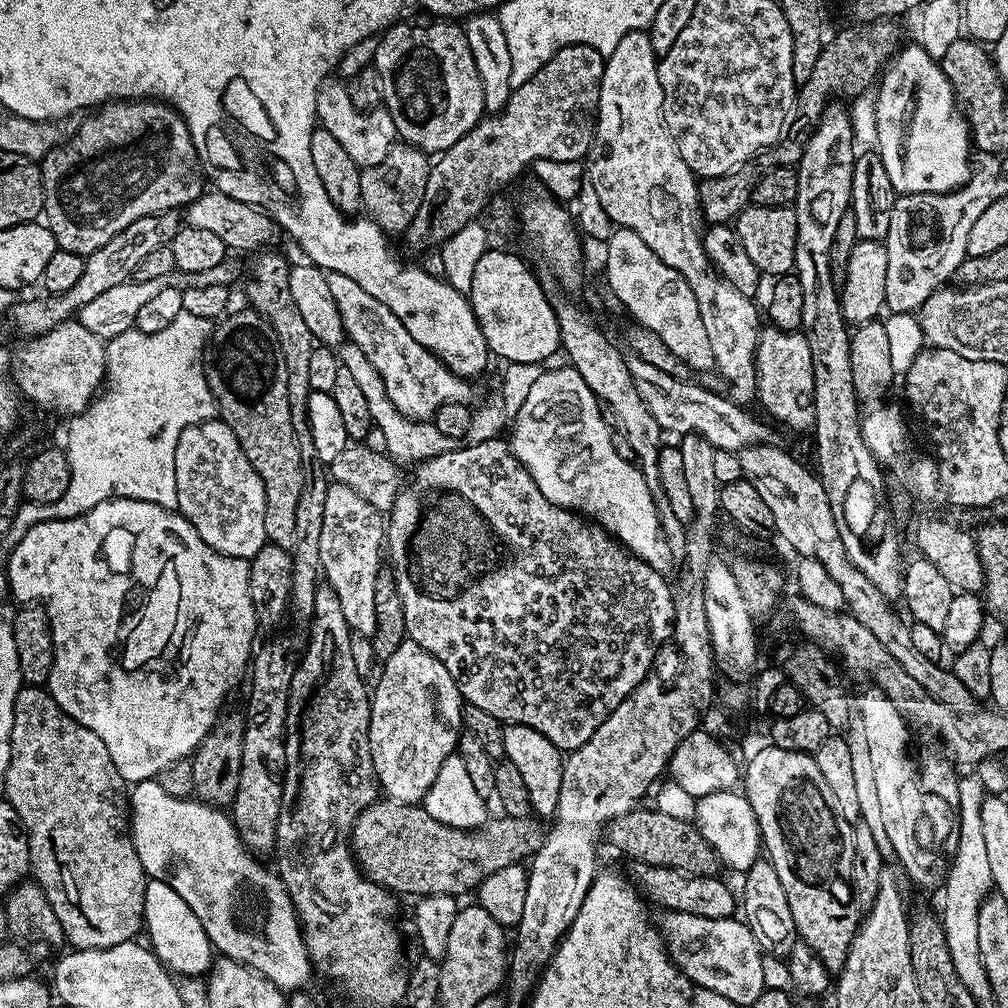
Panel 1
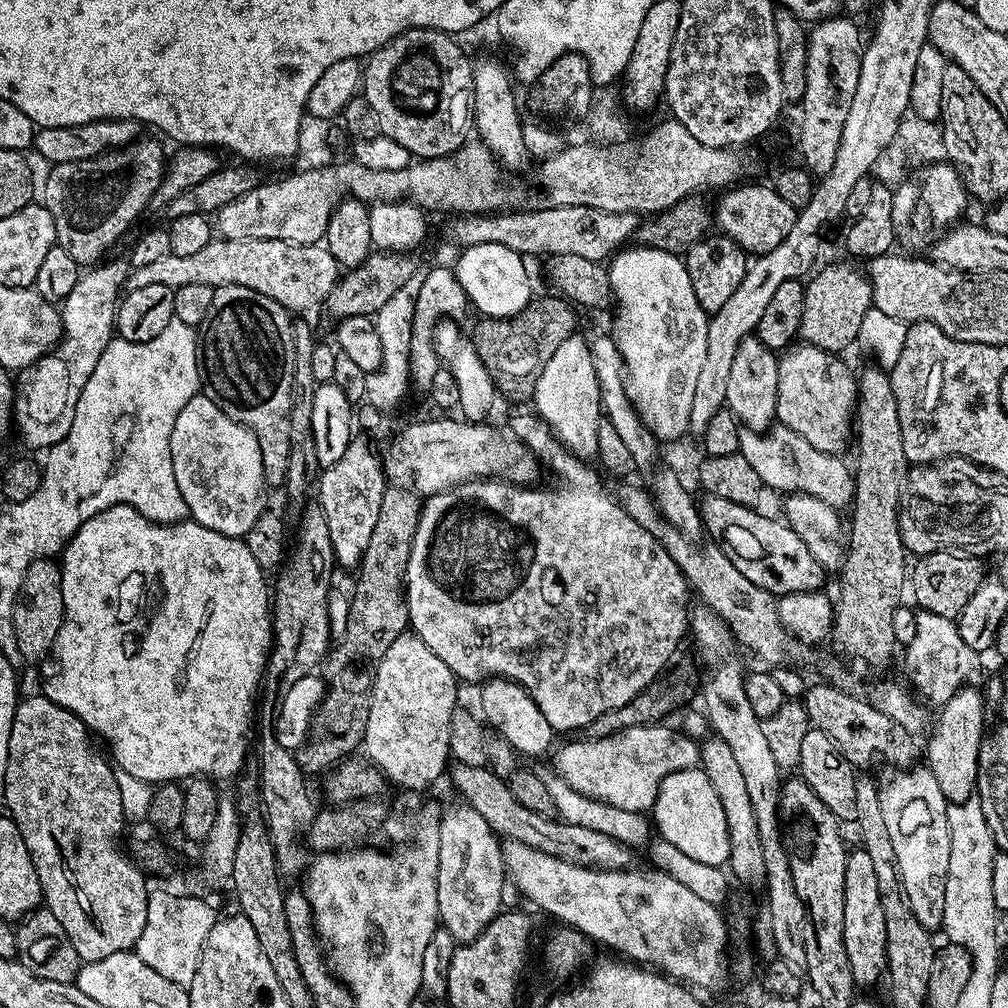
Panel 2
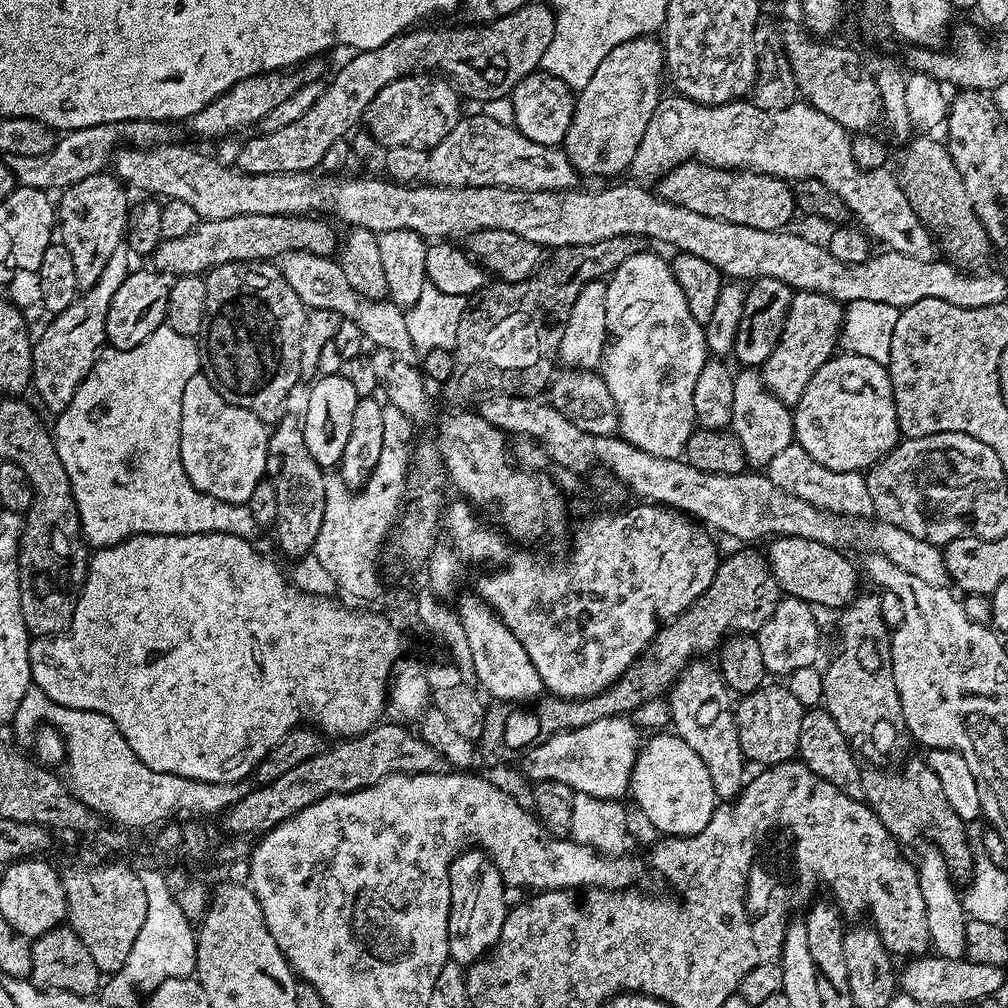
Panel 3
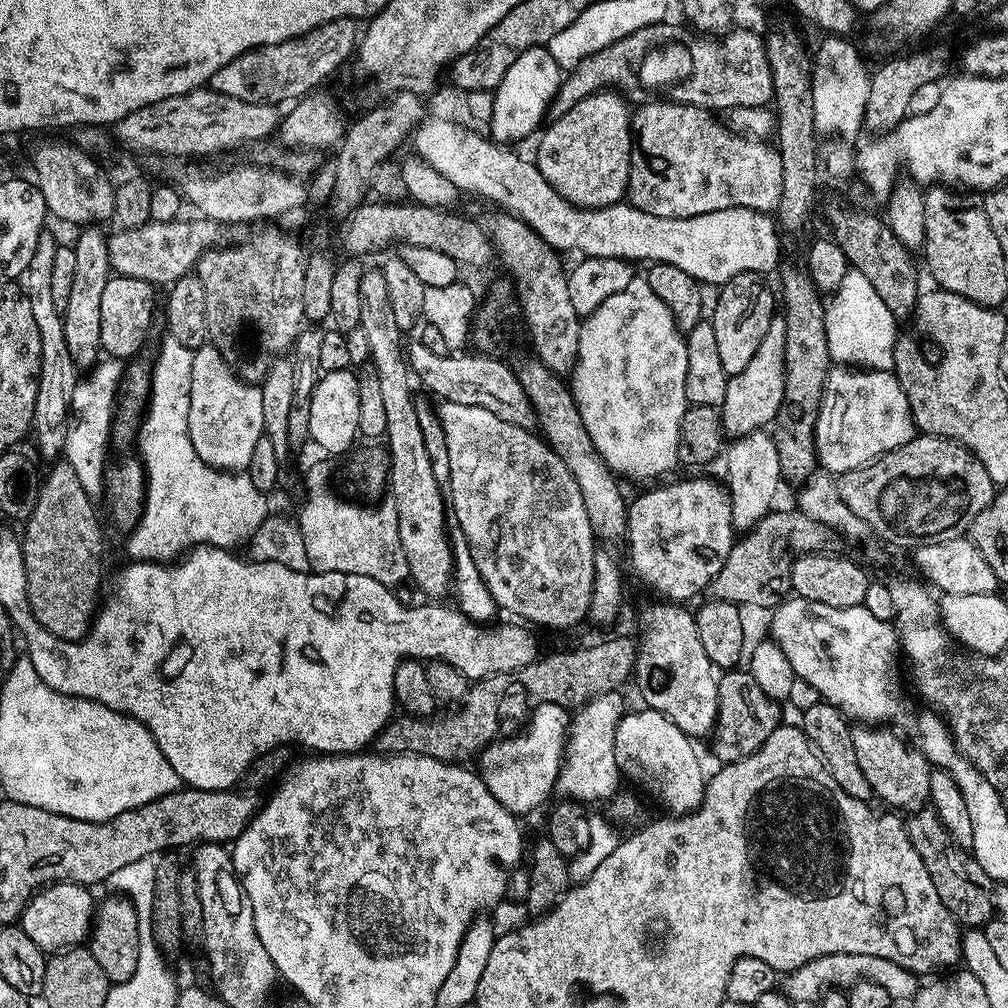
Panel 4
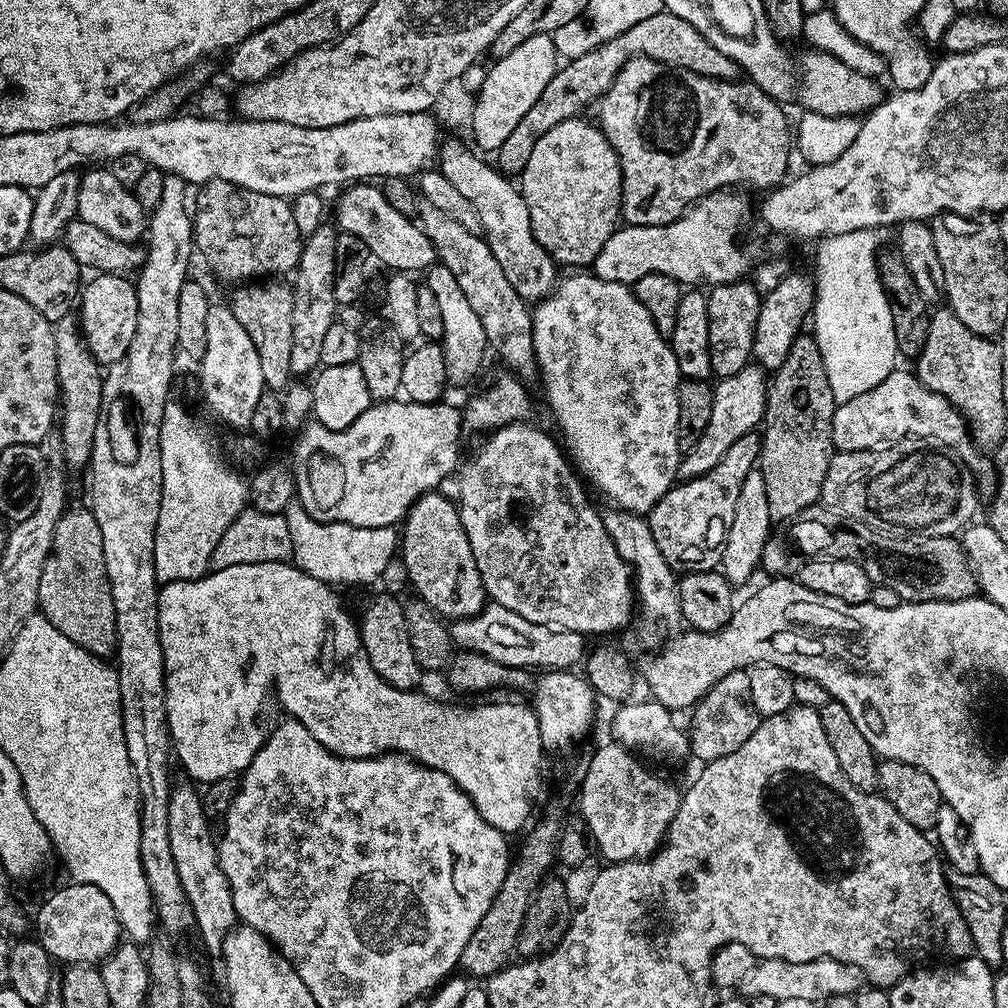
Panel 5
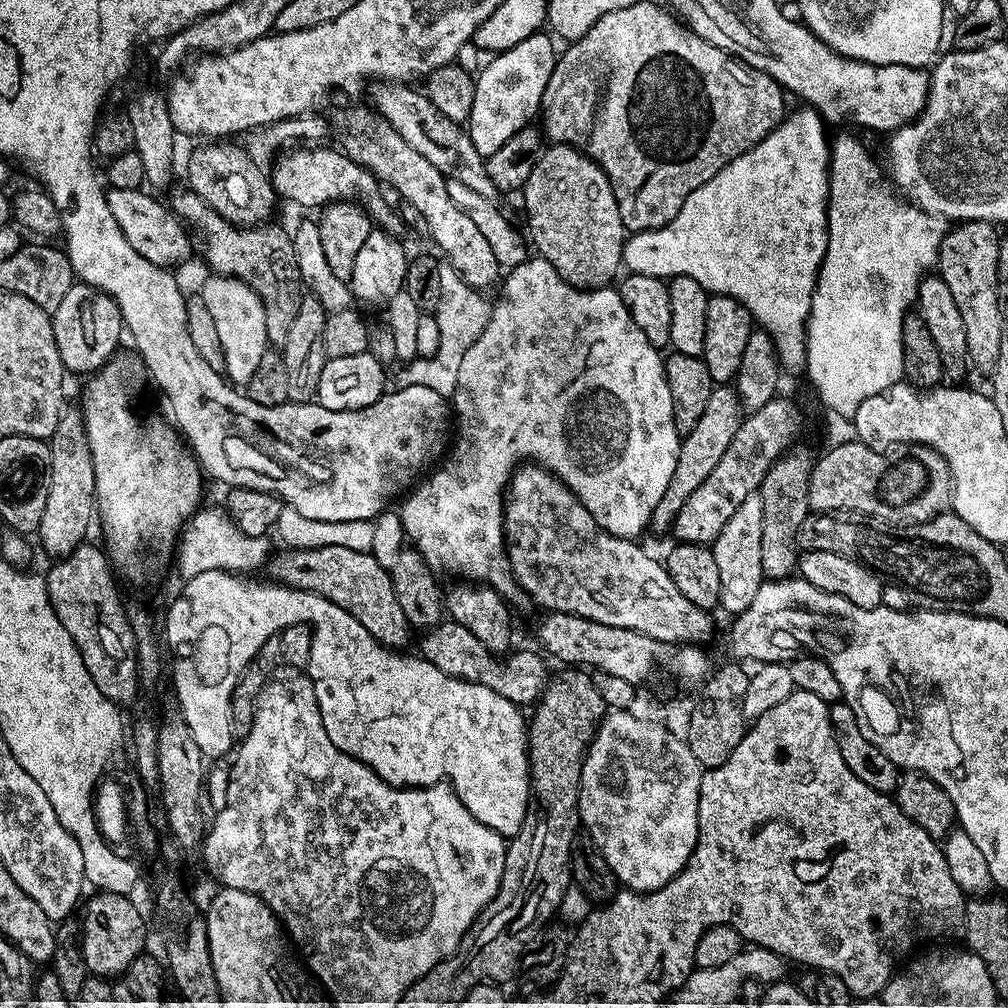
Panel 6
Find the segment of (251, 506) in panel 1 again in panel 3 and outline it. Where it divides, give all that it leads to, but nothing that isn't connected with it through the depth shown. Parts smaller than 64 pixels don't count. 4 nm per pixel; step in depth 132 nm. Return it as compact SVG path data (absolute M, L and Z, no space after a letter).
M197 374L186 382L186 390L182 393L182 418L180 419L180 457L182 466L190 478L190 482L200 492L210 494L210 498L218 498L222 502L247 505L250 494L254 494L254 486L265 479L268 471L268 434L269 425L259 420L250 410L242 410L242 406L234 406L218 394L215 383L207 375Z

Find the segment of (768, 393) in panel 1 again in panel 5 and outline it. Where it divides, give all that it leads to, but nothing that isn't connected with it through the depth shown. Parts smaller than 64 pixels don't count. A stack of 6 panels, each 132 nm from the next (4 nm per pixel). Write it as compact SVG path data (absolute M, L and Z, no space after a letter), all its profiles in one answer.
M911 371L892 372L874 390L837 403L832 419L832 446L836 452L867 452L881 442L900 442L908 435L933 436L937 445L951 450L973 470L984 464L960 411L942 394L934 394Z

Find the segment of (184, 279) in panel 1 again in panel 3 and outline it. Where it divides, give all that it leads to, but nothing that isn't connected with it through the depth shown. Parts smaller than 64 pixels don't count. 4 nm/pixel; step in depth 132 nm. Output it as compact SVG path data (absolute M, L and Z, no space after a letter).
M292 252L283 257L282 271L286 282L290 284L290 290L298 294L305 309L334 310L343 319L357 324L369 345L390 350L393 356L401 360L413 359L414 349L406 331L405 309L398 307L393 300L362 298L362 294L350 286L346 274L342 274L342 266L332 256Z

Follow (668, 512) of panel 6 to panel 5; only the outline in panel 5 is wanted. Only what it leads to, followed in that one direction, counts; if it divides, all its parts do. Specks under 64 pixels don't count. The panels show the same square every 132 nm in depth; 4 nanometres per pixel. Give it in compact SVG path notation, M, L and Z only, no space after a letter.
M752 362L742 370L738 370L738 374L730 374L715 381L712 390L714 410L710 410L710 422L706 426L706 430L702 430L698 442L694 442L690 451L683 453L678 469L681 481L698 478L714 466L718 466L722 454L726 454L726 450L730 450L730 446L734 446L734 442L738 442L738 438L756 432L761 427L764 407L768 401L769 383L770 380L765 369Z

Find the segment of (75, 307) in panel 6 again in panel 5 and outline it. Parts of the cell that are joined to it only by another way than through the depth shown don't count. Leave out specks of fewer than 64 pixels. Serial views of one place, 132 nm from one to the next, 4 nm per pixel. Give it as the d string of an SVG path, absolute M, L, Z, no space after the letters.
M101 272L83 285L78 297L78 316L82 321L84 341L90 346L94 358L102 366L118 362L130 350L138 321L138 294L136 285L127 275Z

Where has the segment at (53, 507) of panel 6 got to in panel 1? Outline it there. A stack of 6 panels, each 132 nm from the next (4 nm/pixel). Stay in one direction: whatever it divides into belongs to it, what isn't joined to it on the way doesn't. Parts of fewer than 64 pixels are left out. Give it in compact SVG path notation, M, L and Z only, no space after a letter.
M147 98L143 100L118 100L97 107L91 115L84 119L78 132L74 134L74 138L70 138L65 144L58 144L49 156L44 157L40 164L40 173L44 179L42 216L46 221L46 227L54 234L57 248L65 248L82 257L106 246L106 242L110 242L110 238L114 238L114 234L126 230L126 226L130 226L130 222L134 222L138 218L146 218L150 214L183 209L185 206L193 204L206 191L206 176L202 171L198 154L194 150L194 142L190 138L190 130L186 126L186 122L173 110L171 104Z

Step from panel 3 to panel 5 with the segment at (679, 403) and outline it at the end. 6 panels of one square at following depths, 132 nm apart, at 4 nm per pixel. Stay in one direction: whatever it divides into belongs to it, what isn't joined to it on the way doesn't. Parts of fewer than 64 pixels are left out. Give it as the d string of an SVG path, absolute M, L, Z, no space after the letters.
M584 274L568 275L572 276L566 277L565 280L563 277L556 287L531 309L536 367L539 379L541 381L544 379L544 396L548 399L548 408L552 411L552 416L556 419L561 434L564 435L564 440L562 439L563 447L566 449L571 463L578 469L579 475L589 485L592 483L609 500L607 502L609 505L622 508L625 512L647 514L672 487L677 479L682 459L680 443L676 441L678 390L682 379L678 370L678 362L674 358L671 343L665 336L658 334L658 326L654 326L654 318L650 318L650 314L646 314L646 306L642 306L642 302L638 302L638 298L632 293L629 285L606 282L598 279L595 274L588 274L588 276L580 276Z

